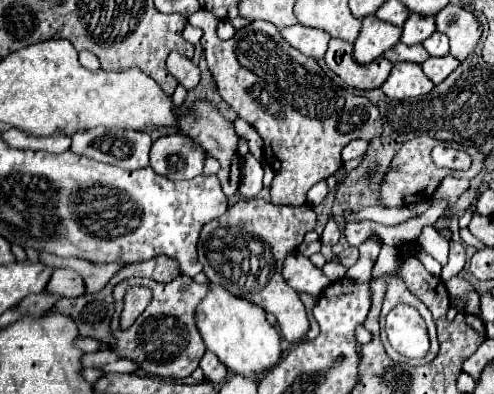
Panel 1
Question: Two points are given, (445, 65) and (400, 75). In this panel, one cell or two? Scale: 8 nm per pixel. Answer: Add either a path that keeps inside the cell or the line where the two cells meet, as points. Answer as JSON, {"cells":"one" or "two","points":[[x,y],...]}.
{"cells":"two","points":[[421,64],[423,72],[427,75],[427,78],[429,78],[429,80],[431,80],[431,82],[433,82],[433,84],[436,85]]}

